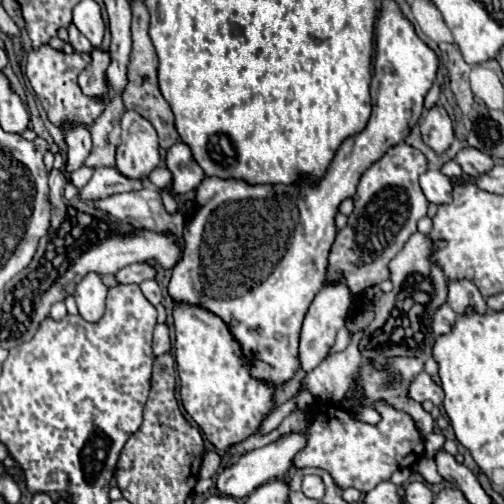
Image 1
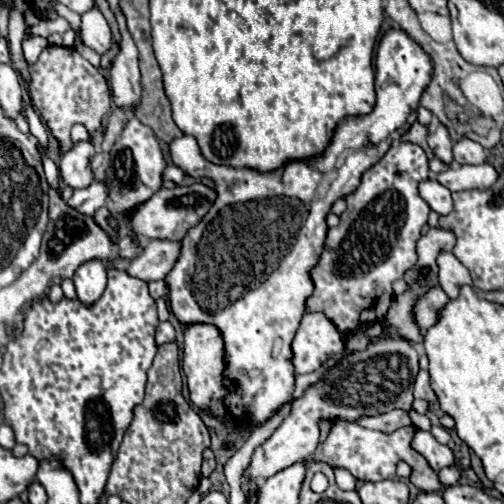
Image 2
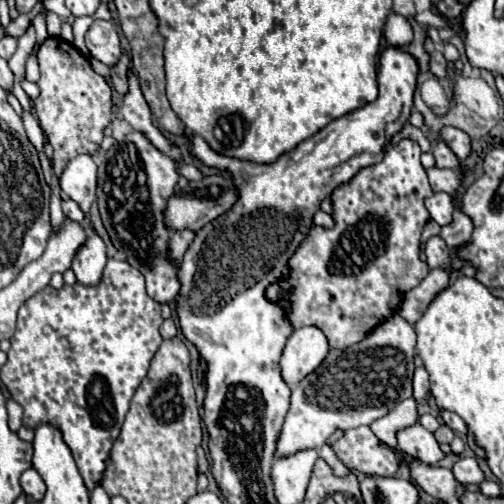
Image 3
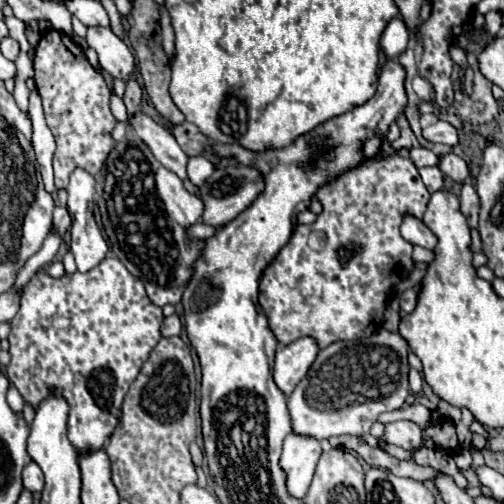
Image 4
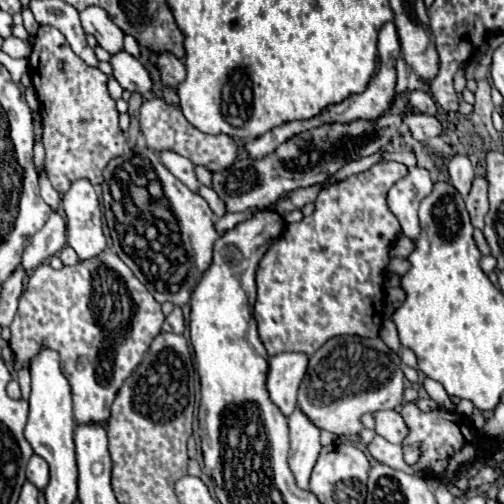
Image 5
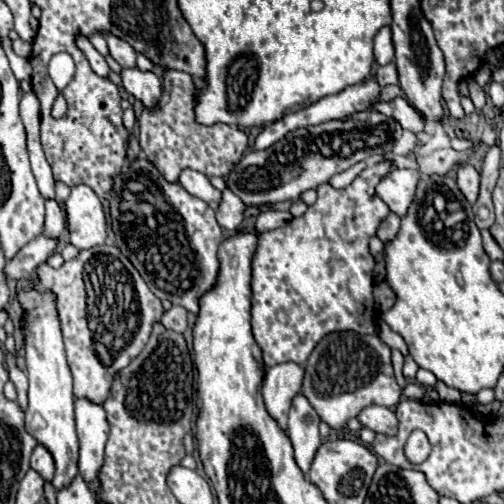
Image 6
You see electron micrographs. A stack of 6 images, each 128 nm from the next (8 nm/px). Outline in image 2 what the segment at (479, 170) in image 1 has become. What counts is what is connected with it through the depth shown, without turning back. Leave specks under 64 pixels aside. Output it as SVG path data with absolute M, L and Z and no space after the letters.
M462 138L454 144L454 160L458 164L484 164L488 160L488 154L486 150L474 142L474 140L468 140L468 138Z

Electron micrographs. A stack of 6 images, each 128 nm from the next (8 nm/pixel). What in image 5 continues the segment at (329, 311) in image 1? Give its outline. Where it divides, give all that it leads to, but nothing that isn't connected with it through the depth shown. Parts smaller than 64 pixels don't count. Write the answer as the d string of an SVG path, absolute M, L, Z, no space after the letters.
M282 352L272 356L270 360L270 372L268 372L268 392L272 402L278 404L278 408L290 416L296 408L296 392L298 386L306 374L308 366L308 354L304 352Z

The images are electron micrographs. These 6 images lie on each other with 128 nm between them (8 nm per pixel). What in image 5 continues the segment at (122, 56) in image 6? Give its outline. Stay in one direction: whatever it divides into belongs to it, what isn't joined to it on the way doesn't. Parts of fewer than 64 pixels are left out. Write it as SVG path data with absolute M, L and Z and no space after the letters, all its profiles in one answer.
M88 6L80 12L80 22L82 22L82 28L92 34L98 44L108 50L110 54L112 52L120 52L124 46L122 46L122 30L110 20L110 16L106 14L104 8L100 6Z

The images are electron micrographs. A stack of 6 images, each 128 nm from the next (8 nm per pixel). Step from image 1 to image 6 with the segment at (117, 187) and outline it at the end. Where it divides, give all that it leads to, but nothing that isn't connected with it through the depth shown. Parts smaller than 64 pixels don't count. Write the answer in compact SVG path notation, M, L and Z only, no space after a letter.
M46 234L36 236L6 264L6 276L14 280L30 278L34 270L56 252L56 248L58 248L58 238L50 238Z

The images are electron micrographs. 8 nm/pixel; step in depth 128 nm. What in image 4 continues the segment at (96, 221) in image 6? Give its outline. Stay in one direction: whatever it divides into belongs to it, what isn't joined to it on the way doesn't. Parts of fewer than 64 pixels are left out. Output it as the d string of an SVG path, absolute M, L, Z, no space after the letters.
M76 168L72 174L70 174L70 182L68 182L68 210L72 212L72 242L70 242L70 252L74 254L76 258L76 264L78 264L78 270L80 272L90 272L92 268L96 268L104 258L106 258L109 251L109 245L102 234L100 234L100 228L94 220L94 176L90 172L86 172L84 168Z

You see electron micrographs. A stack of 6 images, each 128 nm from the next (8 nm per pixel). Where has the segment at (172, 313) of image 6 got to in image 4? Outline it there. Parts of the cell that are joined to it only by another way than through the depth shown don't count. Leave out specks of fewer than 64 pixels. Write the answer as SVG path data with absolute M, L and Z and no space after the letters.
M172 314L172 316L164 318L164 322L162 322L162 336L176 336L176 334L180 334L180 328L182 328L180 318L176 314Z

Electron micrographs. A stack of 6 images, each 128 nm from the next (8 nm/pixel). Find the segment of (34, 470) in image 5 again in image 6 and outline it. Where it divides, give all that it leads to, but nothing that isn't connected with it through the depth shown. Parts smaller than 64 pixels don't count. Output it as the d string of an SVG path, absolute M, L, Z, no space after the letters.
M40 446L34 448L32 458L30 458L30 468L36 470L44 478L44 482L52 480L52 476L54 476L54 464L52 464L52 456L48 456L46 448L40 448Z

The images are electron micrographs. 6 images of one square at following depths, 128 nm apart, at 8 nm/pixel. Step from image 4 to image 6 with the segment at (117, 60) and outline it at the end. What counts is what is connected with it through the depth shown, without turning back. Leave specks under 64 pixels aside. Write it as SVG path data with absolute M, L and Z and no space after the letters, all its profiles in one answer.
M122 68L120 72L122 86L128 94L142 100L146 108L156 106L162 94L162 82L152 72L142 72L140 68Z

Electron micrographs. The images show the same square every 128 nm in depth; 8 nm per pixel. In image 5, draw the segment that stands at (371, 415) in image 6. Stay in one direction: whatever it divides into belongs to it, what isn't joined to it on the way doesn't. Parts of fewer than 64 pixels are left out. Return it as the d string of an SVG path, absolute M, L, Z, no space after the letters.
M382 410L374 414L376 418L376 432L392 444L402 444L408 434L408 426L404 418L396 410Z

